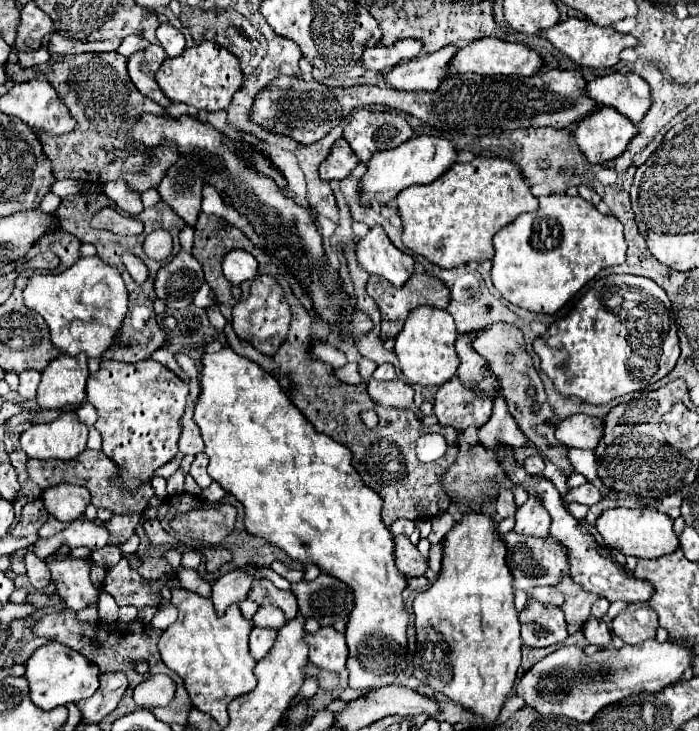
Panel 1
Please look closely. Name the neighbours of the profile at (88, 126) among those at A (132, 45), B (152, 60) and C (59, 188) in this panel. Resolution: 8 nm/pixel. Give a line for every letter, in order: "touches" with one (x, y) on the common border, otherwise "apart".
A: touches (121, 54)
B: touches (139, 90)
C: touches (72, 178)

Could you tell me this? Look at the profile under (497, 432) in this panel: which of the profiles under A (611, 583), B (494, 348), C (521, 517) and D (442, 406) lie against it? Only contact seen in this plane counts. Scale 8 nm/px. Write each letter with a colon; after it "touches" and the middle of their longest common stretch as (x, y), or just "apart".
A: touches (503, 444)
B: touches (515, 419)
C: apart
D: touches (490, 416)

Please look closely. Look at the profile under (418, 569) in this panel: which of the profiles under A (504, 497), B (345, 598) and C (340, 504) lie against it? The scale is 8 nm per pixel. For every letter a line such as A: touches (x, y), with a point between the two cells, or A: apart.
A: apart
B: apart
C: touches (394, 559)

